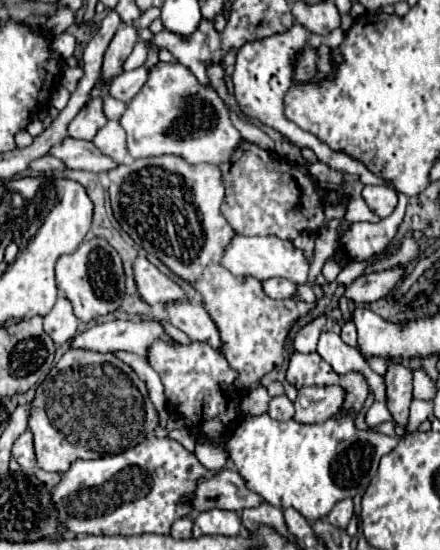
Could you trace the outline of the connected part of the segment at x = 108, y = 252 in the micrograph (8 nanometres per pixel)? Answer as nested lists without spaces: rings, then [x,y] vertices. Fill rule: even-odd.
[[[102,238],[82,242],[76,252],[60,256],[56,264],[58,290],[72,302],[74,314],[82,322],[96,320],[118,310],[124,296],[124,270],[118,252]]]

